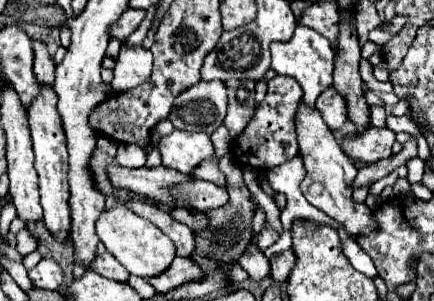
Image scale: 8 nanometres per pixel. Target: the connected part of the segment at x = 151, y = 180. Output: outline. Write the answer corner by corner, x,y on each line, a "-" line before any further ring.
110,165
108,173
116,187
126,187
136,195
152,197
156,201
168,201
168,203
172,203
172,193
168,187
180,181
192,181
190,175
180,173
176,169
166,169
164,165
154,169
148,169
148,167
126,169
120,165

